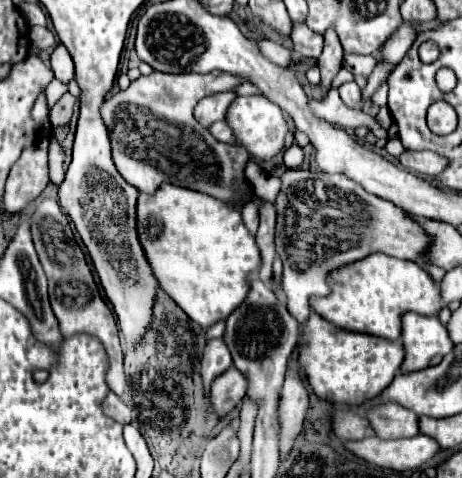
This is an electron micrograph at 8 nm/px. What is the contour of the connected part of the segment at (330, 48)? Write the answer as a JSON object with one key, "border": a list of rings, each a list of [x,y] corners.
{"border":[[[334,28],[326,30],[326,34],[324,34],[324,52],[318,58],[318,68],[320,68],[320,74],[322,74],[320,86],[324,90],[332,88],[332,80],[340,70],[342,56],[344,56],[344,52],[342,52],[342,44],[338,40],[338,34],[334,32]]]}

